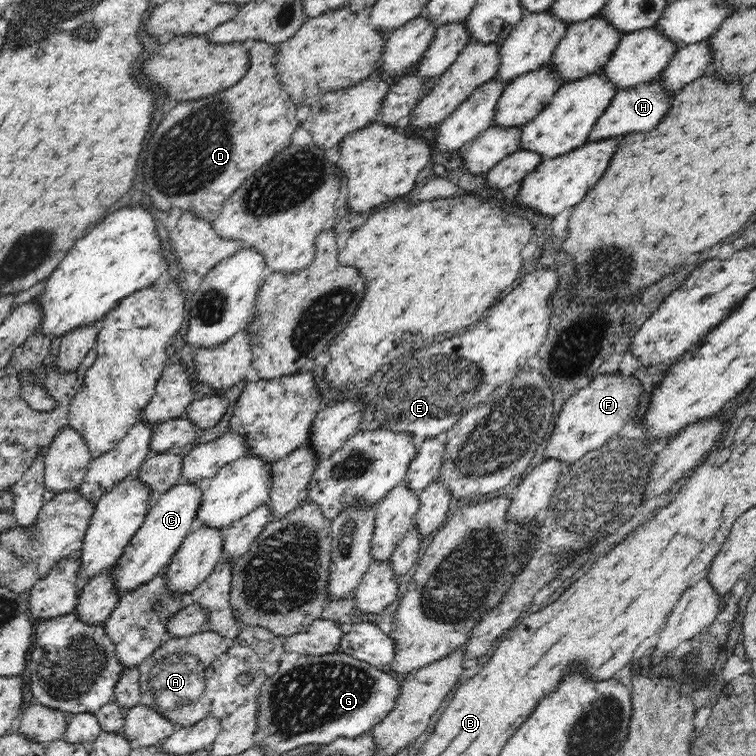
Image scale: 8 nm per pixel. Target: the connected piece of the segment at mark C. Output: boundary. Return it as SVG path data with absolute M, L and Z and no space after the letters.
M208 480L200 483L182 481L176 483L166 492L159 494L155 504L148 510L140 530L132 536L128 547L124 550L122 558L115 565L114 586L117 592L126 592L143 585L148 579L154 578L156 573L168 567L176 552L180 549L183 540L189 535L196 525L198 510L202 504L203 488Z

